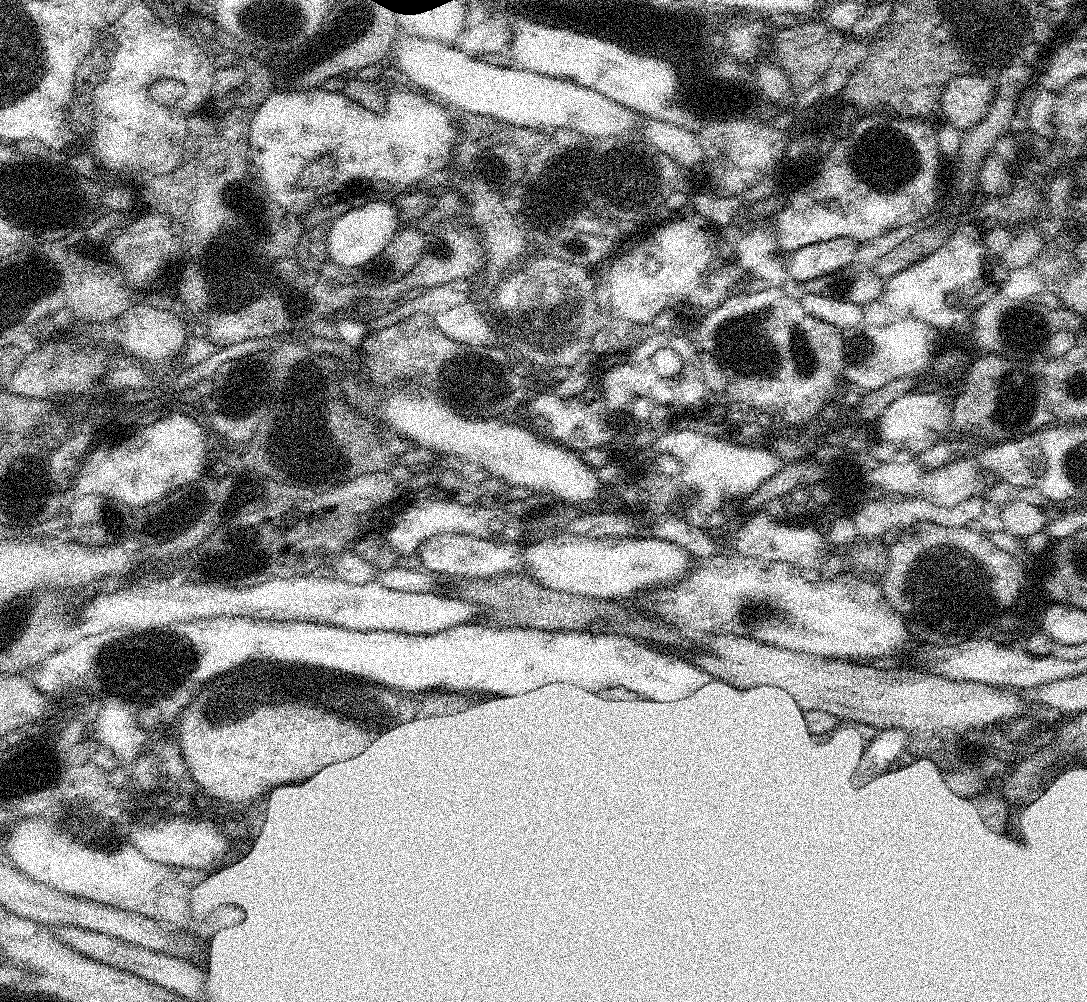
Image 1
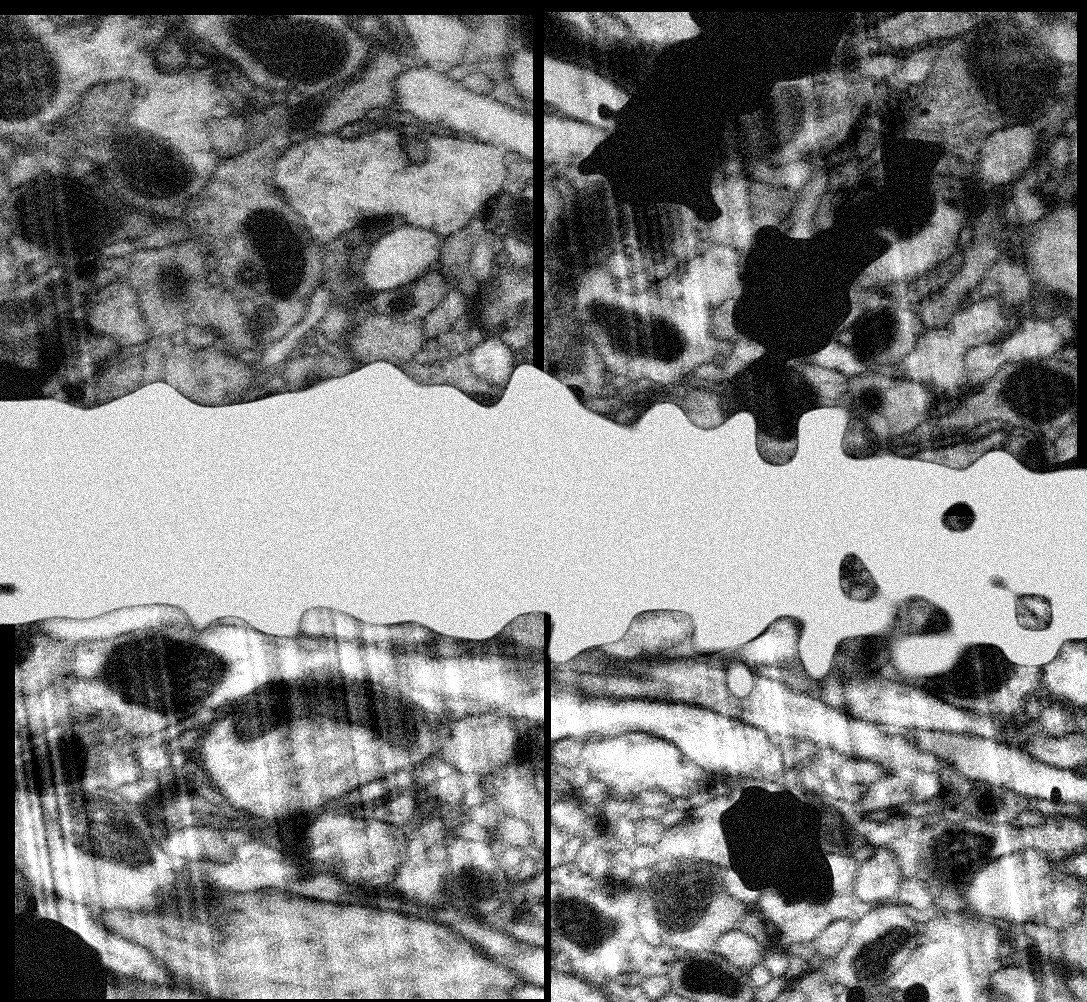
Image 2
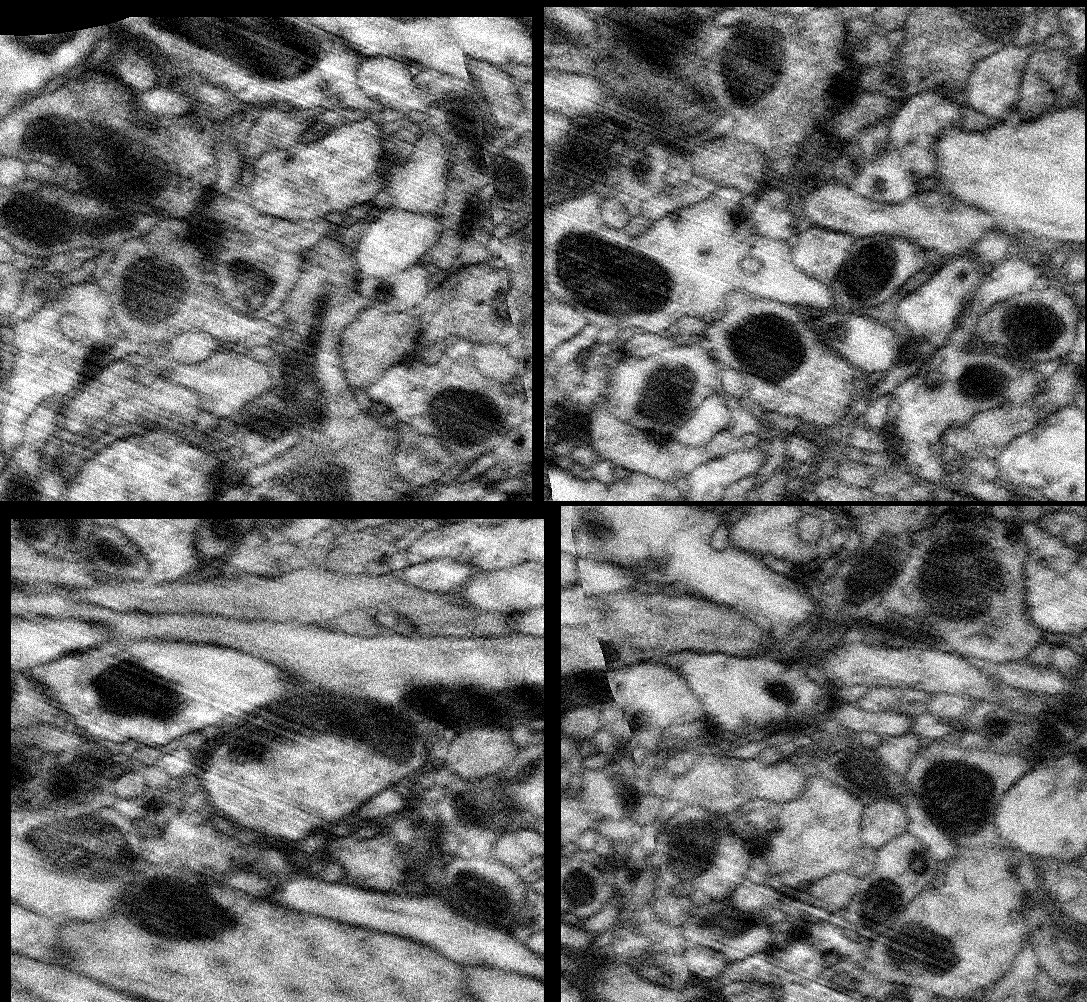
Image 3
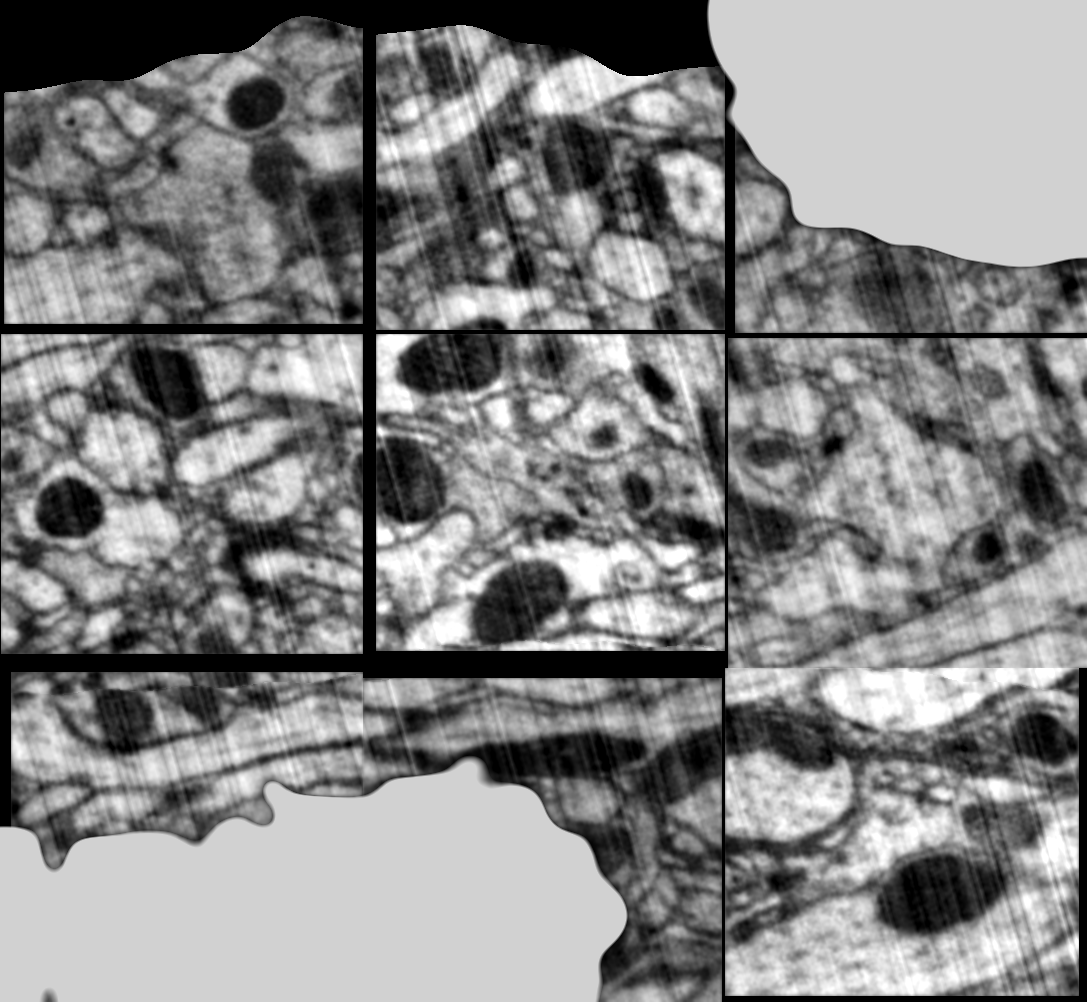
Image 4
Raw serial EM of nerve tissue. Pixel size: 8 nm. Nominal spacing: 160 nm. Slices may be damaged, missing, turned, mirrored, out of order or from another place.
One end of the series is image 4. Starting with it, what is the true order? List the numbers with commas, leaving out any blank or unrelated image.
4, 3, 2, 1

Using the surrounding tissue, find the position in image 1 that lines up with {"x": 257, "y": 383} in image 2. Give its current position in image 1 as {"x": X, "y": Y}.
{"x": 246, "y": 351}

